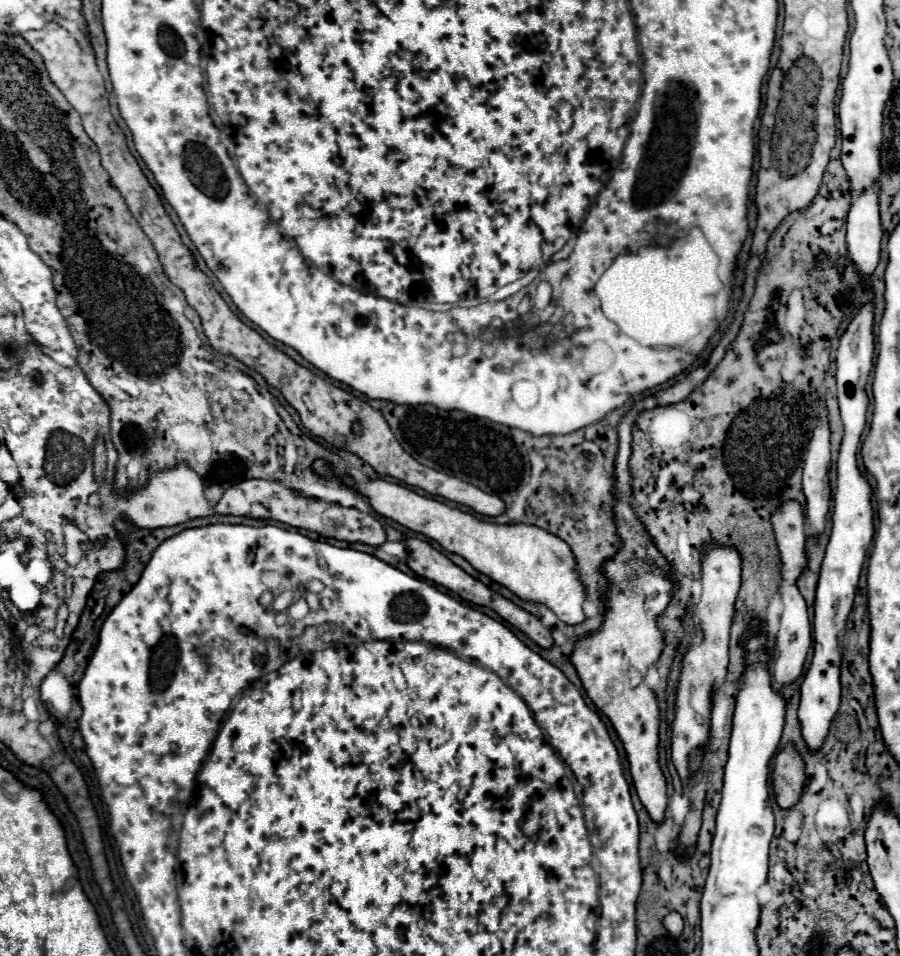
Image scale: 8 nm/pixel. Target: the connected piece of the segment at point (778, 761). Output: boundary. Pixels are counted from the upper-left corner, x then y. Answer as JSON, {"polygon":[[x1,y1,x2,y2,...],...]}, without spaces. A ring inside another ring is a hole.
{"polygon":[[788,742,776,756,774,756,774,770,772,770,772,788,780,808,792,808,798,804,802,790,804,790,806,774,804,774,804,760,800,752]]}

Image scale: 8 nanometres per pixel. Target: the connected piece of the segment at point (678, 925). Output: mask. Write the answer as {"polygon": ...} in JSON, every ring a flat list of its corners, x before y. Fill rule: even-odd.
{"polygon":[[670,912,670,914,664,918,664,926,668,928,668,932,672,932,674,936,678,936,678,934,682,932,682,926,684,926,682,916,680,916,678,912]]}

